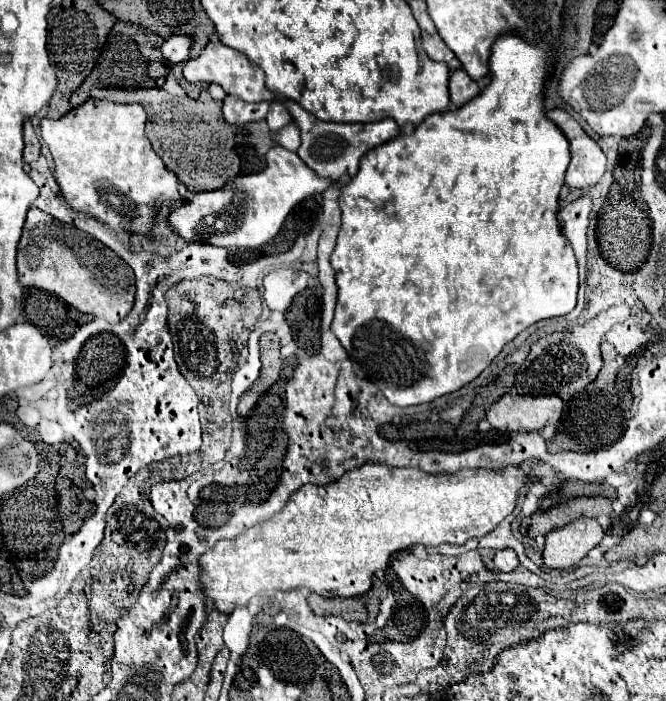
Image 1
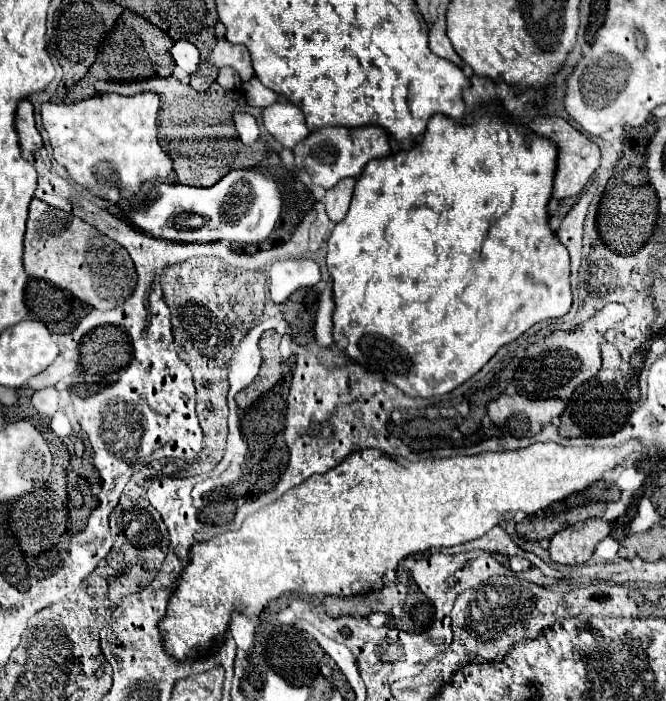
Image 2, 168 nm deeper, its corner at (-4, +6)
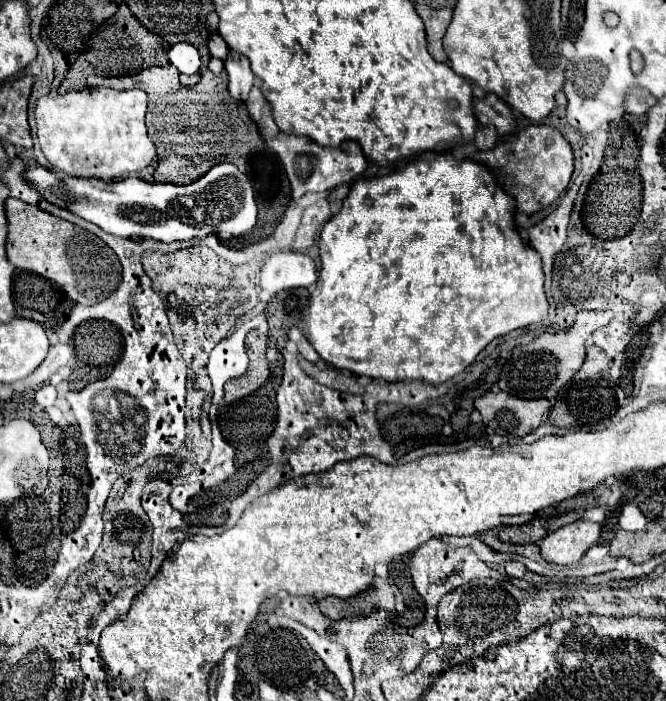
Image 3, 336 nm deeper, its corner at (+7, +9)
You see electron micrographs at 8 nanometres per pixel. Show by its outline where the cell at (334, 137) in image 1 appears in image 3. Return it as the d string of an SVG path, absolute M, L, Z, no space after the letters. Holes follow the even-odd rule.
M280 132L276 138L266 138L266 144L274 148L274 152L280 156L284 170L288 168L288 180L292 186L294 200L298 200L306 192L328 192L340 186L342 182L352 182L358 176L362 176L362 172L368 166L368 160L364 158L364 154L360 154L360 146L356 146L356 142L344 142L344 146L336 146L336 148L328 148L328 146L322 148L316 146L310 138Z

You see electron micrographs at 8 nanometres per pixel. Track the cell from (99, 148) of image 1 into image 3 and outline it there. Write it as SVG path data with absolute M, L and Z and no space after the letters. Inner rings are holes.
M84 88L80 92L66 92L64 96L42 96L38 98L34 116L38 124L38 140L44 156L54 170L66 172L76 178L100 178L112 182L128 172L144 170L146 166L158 162L156 146L146 134L146 104L148 94L144 90L126 90L118 92L112 88Z

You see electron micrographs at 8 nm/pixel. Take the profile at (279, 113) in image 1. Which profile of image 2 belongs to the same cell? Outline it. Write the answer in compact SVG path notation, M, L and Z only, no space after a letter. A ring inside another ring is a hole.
M257 77L243 83L243 93L245 93L247 103L255 107L269 107L277 101L277 95L271 89L267 89Z

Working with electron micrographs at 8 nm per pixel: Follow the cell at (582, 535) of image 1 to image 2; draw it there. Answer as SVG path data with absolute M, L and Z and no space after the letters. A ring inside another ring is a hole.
M587 519L555 533L549 545L551 559L561 565L583 565L591 559L599 541L609 535L611 527L603 519Z

